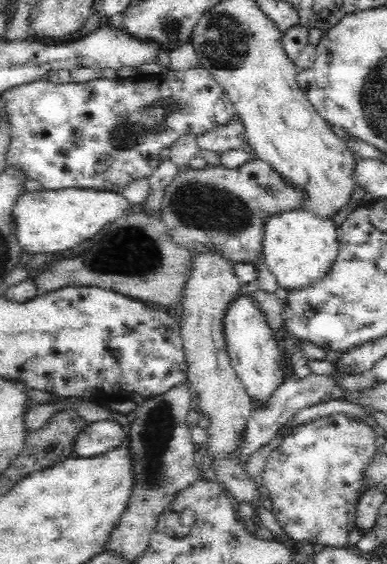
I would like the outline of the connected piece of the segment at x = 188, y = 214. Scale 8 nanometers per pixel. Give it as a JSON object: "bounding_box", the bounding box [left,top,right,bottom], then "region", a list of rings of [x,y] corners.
{"bounding_box":[161,159,309,262],"region":[[[262,159],[243,163],[241,167],[207,166],[179,170],[165,189],[161,220],[175,243],[191,250],[219,246],[223,256],[239,262],[253,262],[262,257],[262,219],[267,214],[299,208],[309,199],[307,192],[293,186]]]}

